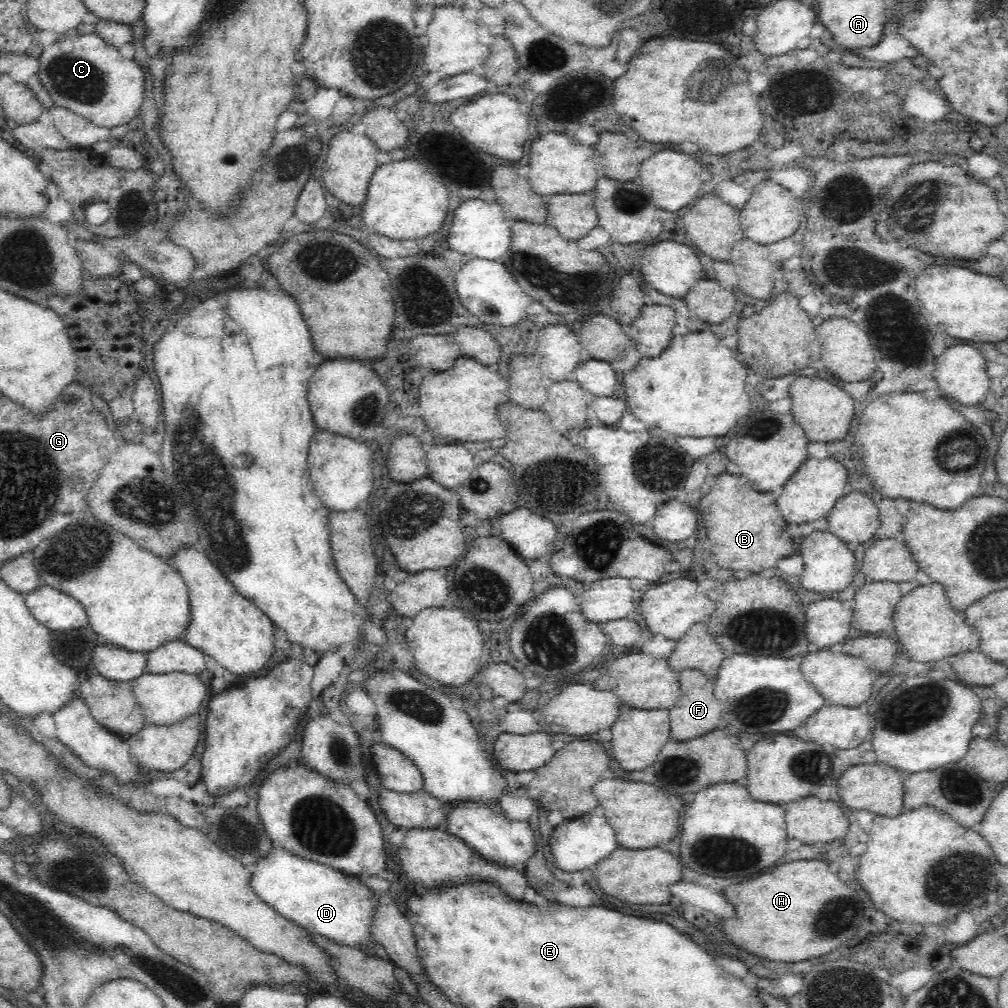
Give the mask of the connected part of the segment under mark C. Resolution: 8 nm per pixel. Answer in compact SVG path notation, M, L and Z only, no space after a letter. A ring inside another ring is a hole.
M78 34L70 38L62 35L52 46L44 46L39 56L39 71L37 76L50 98L56 106L66 108L99 127L114 128L121 124L129 124L140 111L144 100L144 72L134 59L126 60L120 56L120 52L114 46L106 42L98 35Z

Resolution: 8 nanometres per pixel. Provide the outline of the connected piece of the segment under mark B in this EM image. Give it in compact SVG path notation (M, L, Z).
M722 474L716 484L701 498L696 508L708 508L702 512L712 554L718 560L718 566L732 568L738 575L761 573L765 568L776 566L784 556L790 556L798 550L788 532L782 514L776 506L777 499L770 492L754 490L750 482L738 474Z

